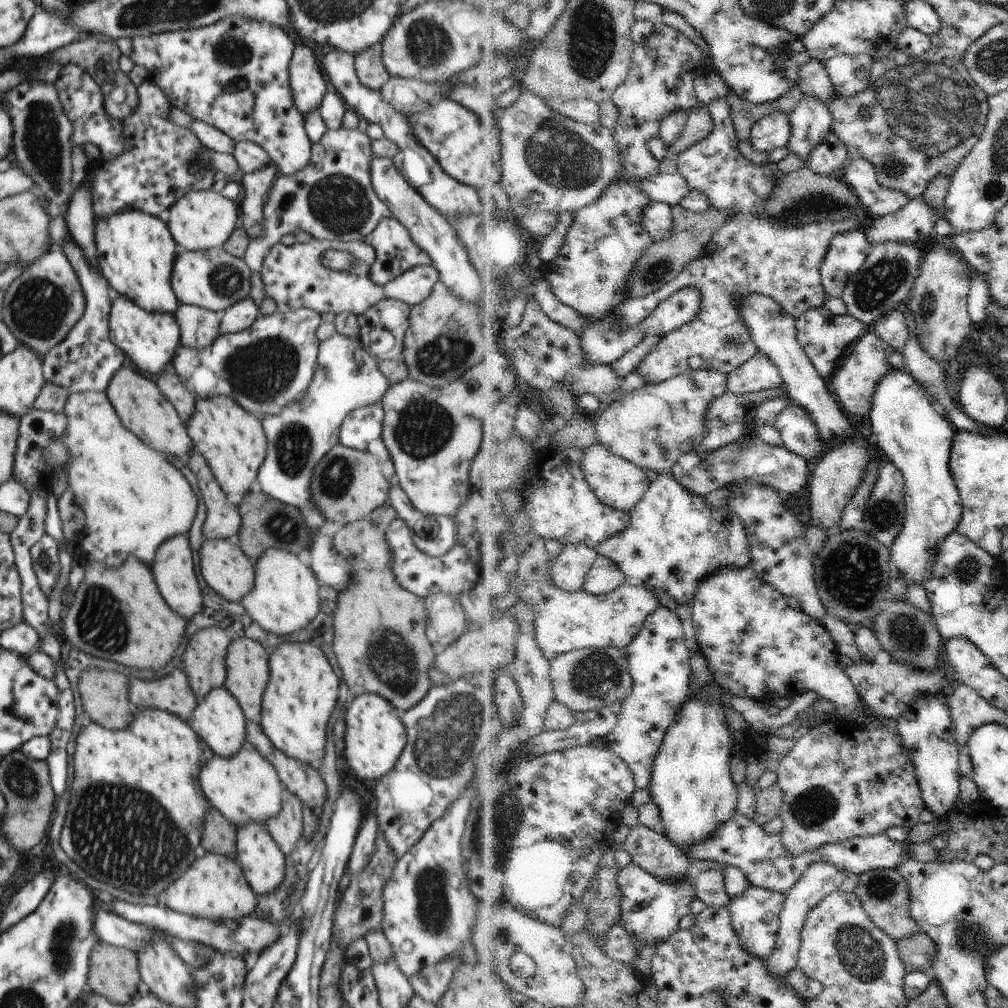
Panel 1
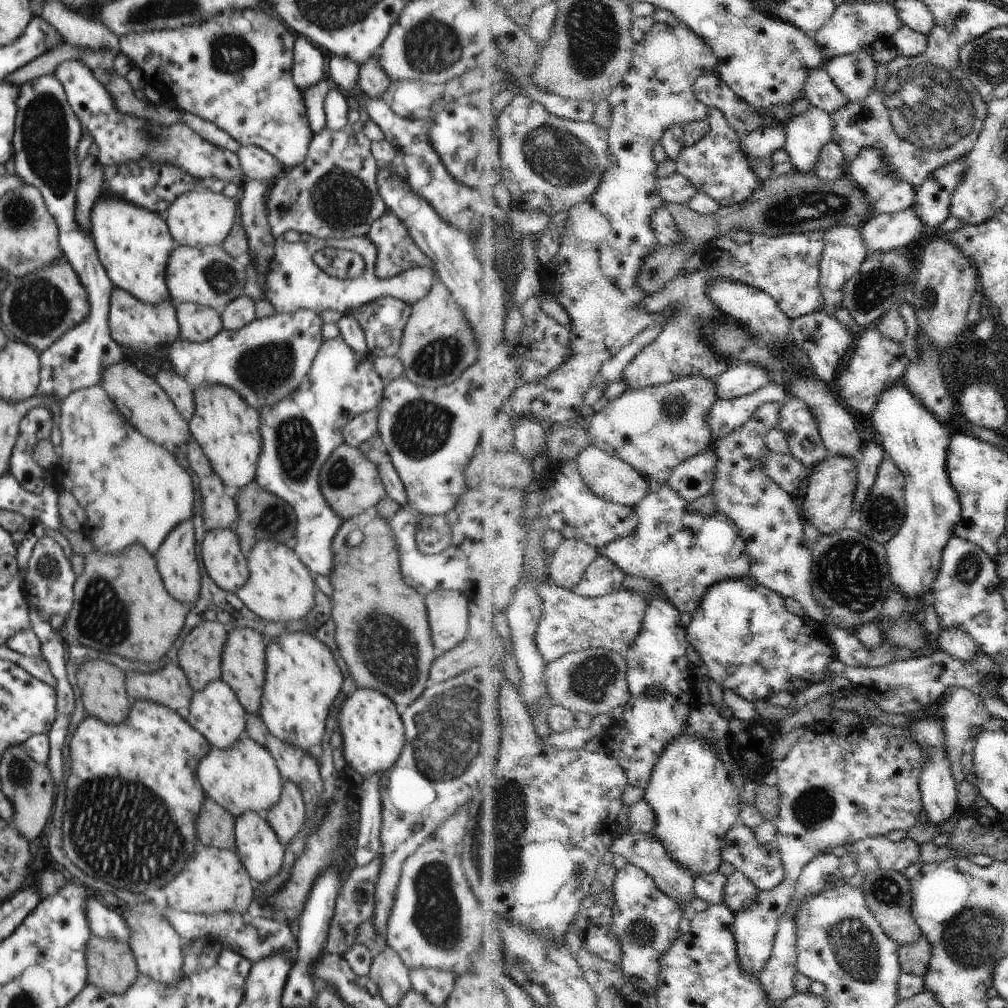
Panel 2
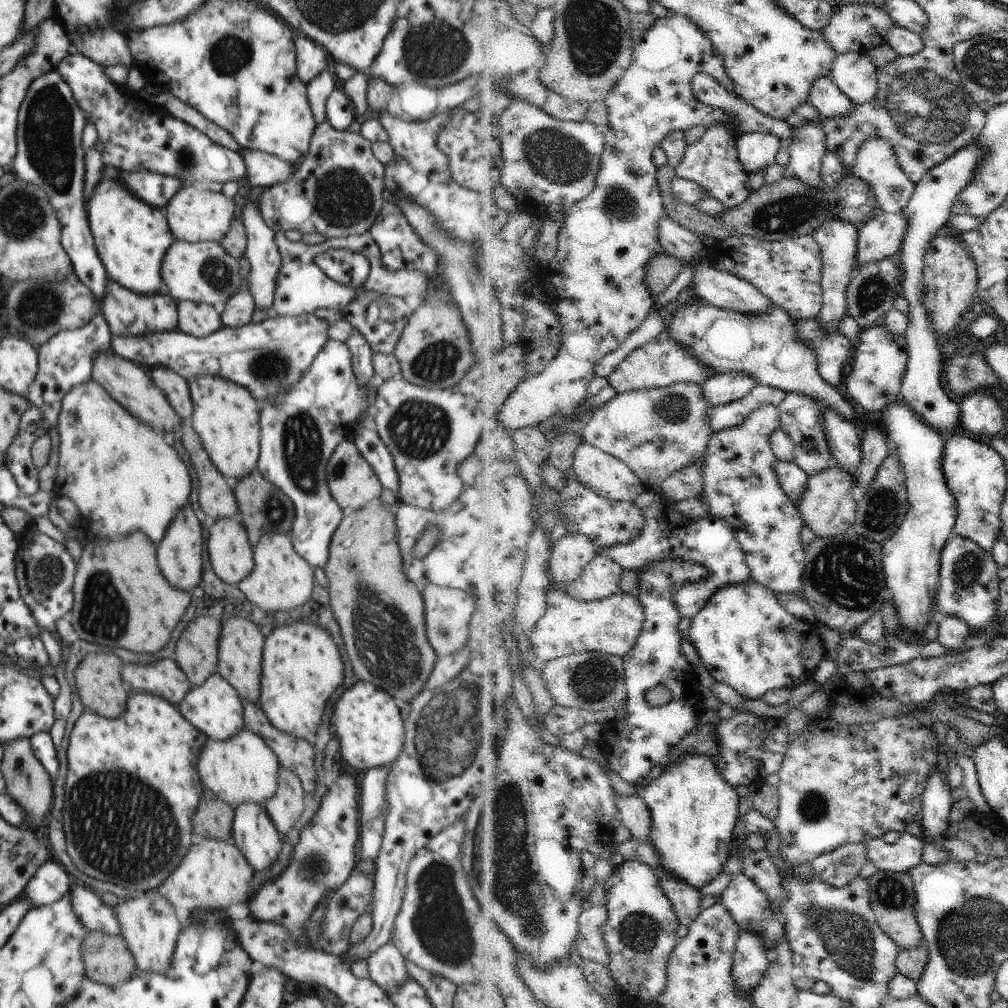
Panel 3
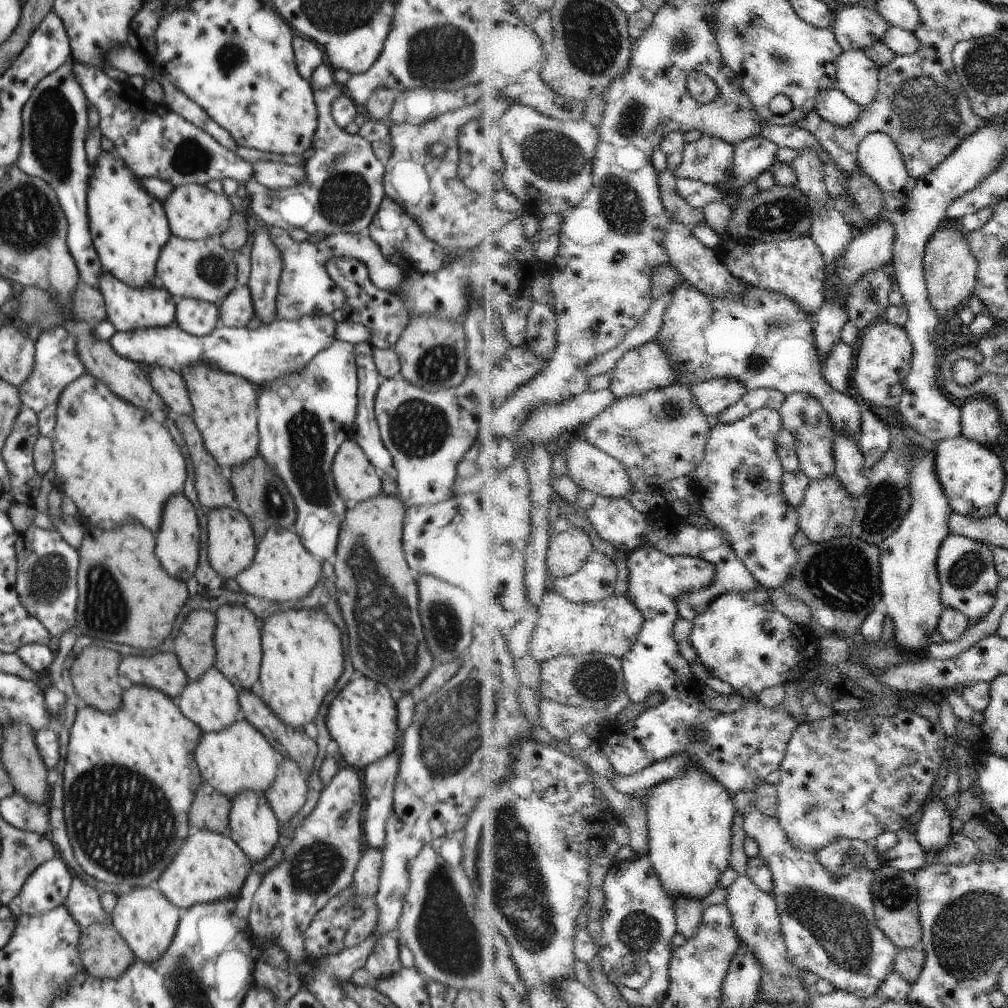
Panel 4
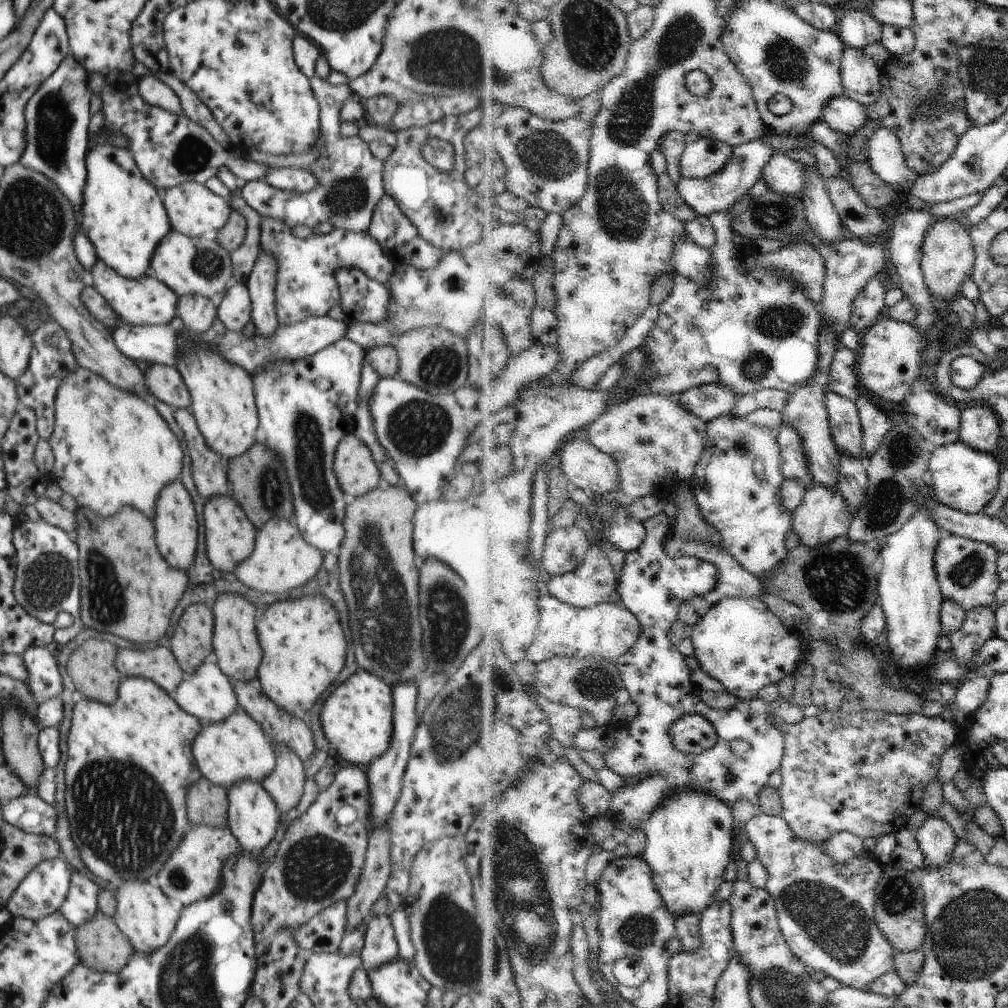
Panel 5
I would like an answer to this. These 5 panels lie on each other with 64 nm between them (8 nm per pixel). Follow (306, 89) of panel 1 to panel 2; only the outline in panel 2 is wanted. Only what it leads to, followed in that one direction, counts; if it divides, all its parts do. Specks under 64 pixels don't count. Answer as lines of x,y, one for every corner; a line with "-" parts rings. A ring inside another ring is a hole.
296,35
293,50
293,81
302,94
310,85
324,80
324,55
306,39

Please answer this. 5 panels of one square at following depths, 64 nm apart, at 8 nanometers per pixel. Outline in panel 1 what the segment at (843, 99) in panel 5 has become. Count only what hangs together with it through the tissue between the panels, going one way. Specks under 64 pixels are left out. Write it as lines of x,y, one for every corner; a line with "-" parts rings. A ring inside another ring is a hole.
814,59
812,63
805,65
801,72
800,86
804,94
819,98
828,106
839,98
836,85
825,63
818,59

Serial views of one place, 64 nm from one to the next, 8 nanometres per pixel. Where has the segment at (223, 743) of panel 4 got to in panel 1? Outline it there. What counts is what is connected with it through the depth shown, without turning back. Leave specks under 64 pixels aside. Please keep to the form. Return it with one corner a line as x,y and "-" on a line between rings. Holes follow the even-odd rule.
248,742
237,755
223,757
214,756
203,764
199,772
199,783
210,804
217,808
234,826
241,827
248,823
266,824
270,817
275,817
281,809
286,788
280,780
274,765

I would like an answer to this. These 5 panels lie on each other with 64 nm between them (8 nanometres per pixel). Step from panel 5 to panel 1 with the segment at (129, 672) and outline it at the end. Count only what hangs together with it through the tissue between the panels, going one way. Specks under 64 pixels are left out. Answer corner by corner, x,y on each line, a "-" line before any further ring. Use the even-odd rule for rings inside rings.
178,668
158,680
130,677
128,696
135,709
162,709
184,720
190,718
198,701
185,672

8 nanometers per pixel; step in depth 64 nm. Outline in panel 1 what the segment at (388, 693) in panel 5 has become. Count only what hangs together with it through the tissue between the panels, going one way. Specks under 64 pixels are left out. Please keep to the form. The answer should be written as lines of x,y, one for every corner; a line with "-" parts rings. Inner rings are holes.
362,693
352,698
351,704
346,707
344,719
346,724
345,737
340,748
344,749
345,761
360,780
370,782
378,780
381,776
388,774
397,763
398,757
406,746
406,729
400,720
399,712
395,706
385,698
376,693

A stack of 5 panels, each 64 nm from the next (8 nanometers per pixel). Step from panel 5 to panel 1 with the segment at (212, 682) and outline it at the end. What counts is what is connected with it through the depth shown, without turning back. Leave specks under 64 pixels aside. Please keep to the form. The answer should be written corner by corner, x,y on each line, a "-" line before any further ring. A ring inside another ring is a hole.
224,686
213,688
201,701
197,701
187,722
216,755
223,757
237,755
246,744
245,714
239,702

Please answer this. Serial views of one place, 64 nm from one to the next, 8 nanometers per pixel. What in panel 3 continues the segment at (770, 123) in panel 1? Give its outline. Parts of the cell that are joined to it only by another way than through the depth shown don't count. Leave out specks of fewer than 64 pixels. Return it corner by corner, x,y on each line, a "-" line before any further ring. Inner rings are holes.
746,133
738,139
739,155
749,174
776,164
776,156
784,147
783,140
772,133

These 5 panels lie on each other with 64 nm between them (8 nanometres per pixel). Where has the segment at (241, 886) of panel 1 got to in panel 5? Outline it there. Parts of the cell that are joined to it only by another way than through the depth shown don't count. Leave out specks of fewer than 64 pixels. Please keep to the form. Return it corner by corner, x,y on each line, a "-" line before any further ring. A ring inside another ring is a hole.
203,824
192,826
170,856
170,860
166,860
154,881
171,902
178,907
186,907
216,894
216,890
222,886
224,864
230,860
230,856
240,854
241,850
238,840
227,825
222,828

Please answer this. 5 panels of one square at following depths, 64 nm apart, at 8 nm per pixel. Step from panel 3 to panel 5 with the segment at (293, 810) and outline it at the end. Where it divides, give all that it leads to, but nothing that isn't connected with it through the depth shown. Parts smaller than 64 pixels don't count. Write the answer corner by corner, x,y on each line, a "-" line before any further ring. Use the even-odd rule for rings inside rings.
278,744
274,750
276,766
261,784
274,800
278,812
286,814
302,800
306,782
305,766
286,744

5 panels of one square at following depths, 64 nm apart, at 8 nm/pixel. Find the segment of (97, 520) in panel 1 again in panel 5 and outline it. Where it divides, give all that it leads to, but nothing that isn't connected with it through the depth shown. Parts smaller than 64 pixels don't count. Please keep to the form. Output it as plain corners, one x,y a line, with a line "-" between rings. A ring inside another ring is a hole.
78,367
58,388
55,400
55,426
49,439
54,453
54,468
51,474
60,489
70,494
78,507
92,508
94,514
112,516
122,506
132,504
148,518
154,518
154,504
158,492
168,482
180,480
183,451
178,438
170,430
164,418
146,398
120,390
108,384
104,378
86,368

